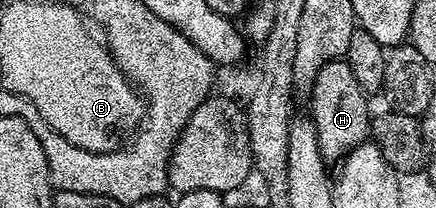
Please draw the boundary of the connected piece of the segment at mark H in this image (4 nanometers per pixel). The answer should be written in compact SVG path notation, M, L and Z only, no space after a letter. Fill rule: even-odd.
M334 59L328 61L315 75L313 84L308 86L307 93L309 93L309 109L307 109L307 113L315 123L315 131L319 137L319 151L326 162L340 162L354 146L366 144L371 133L371 112L369 113L369 105L365 102L367 94L358 84L355 75L345 60Z

